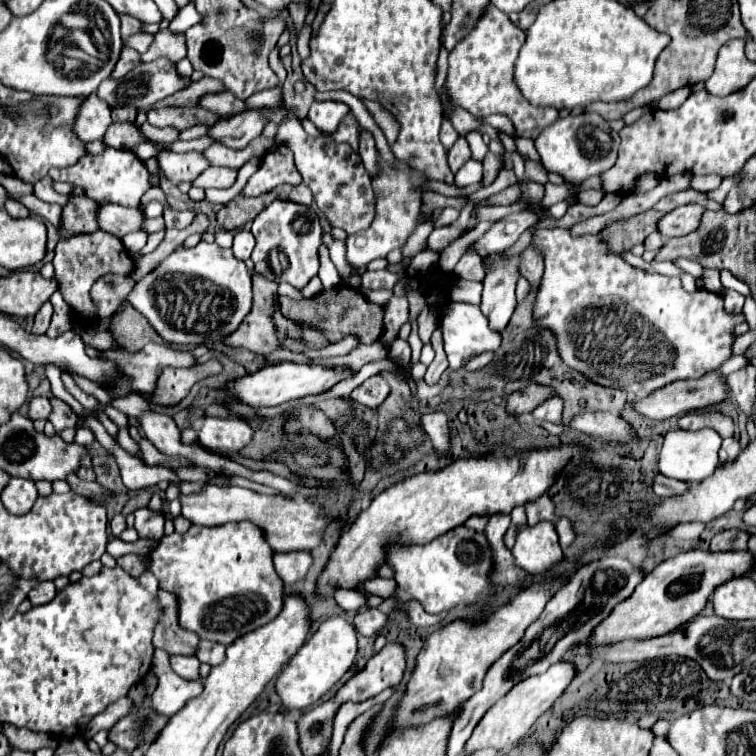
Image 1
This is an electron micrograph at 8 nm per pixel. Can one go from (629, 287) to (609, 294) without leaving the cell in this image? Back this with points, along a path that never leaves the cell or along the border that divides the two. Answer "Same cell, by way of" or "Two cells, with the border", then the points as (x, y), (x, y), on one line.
Same cell, by way of (626, 295)

